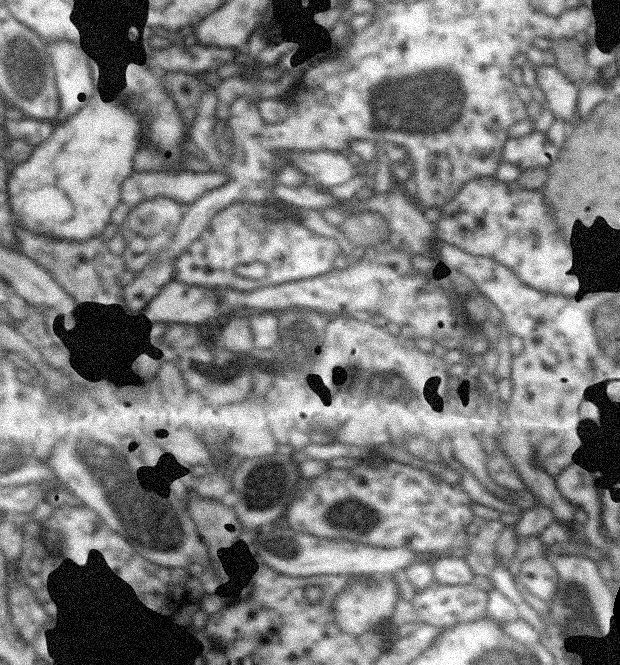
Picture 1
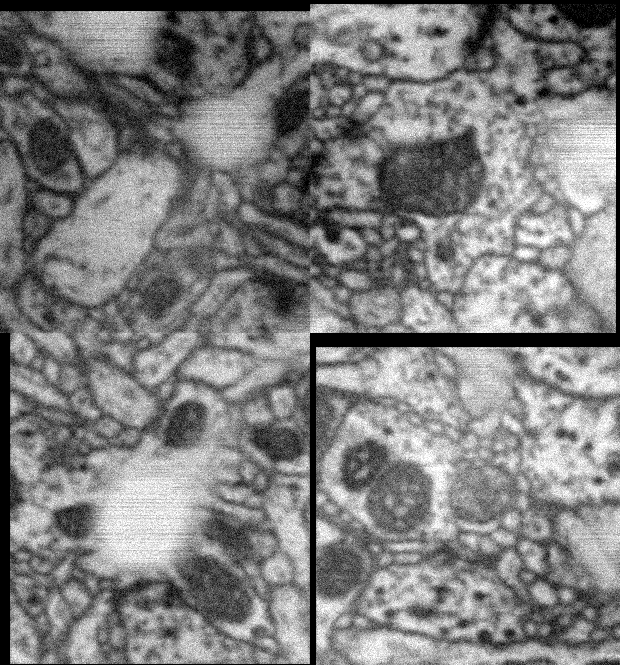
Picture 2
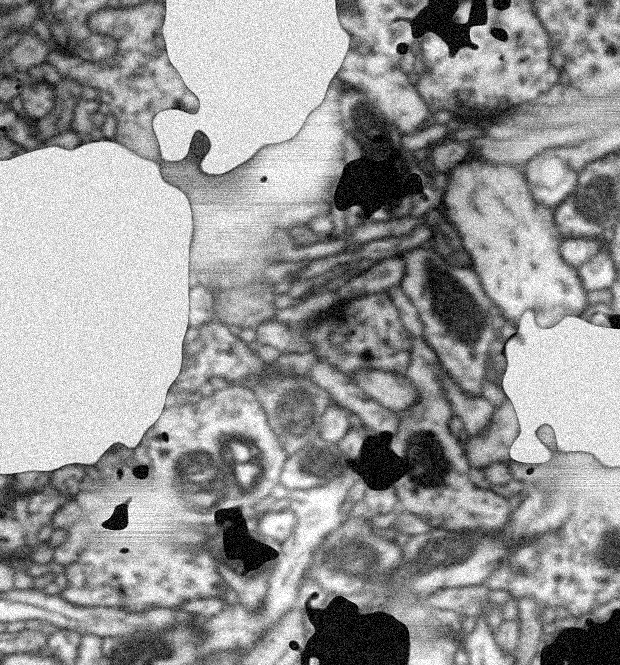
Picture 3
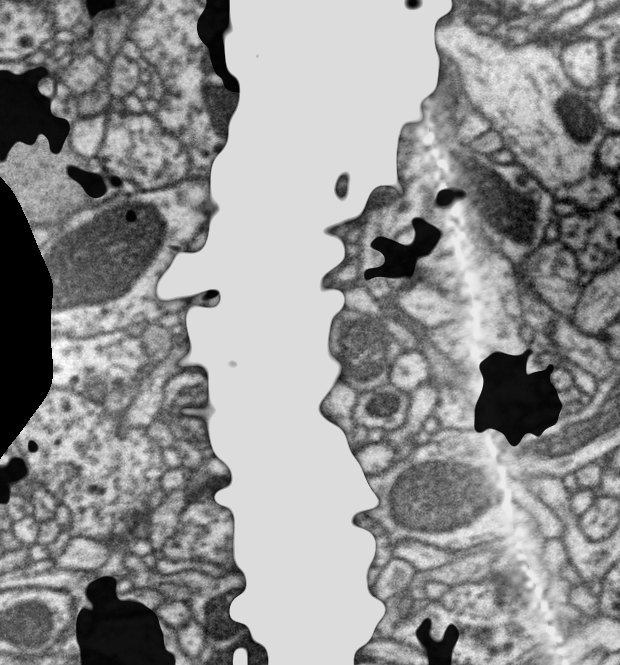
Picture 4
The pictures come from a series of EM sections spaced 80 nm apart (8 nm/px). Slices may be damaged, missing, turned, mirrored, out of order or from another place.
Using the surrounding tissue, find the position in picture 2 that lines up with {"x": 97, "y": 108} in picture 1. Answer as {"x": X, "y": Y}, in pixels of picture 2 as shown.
{"x": 114, "y": 185}

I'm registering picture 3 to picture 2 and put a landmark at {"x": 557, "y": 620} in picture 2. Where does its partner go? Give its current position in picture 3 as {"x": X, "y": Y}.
{"x": 24, "y": 577}

